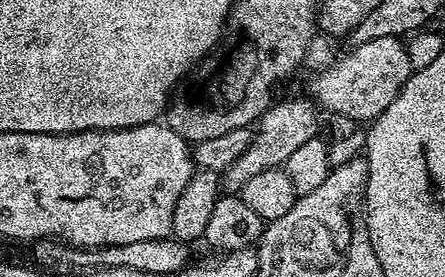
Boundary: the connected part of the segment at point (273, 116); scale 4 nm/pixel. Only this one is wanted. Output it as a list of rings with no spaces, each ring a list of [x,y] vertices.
[[[311,98],[305,99],[284,99],[273,102],[268,108],[268,112],[264,114],[258,121],[255,128],[252,144],[246,149],[246,153],[242,153],[242,157],[238,157],[238,161],[234,161],[223,172],[222,183],[229,192],[239,192],[242,185],[246,185],[246,181],[250,181],[250,177],[262,173],[271,167],[283,168],[285,161],[290,157],[290,153],[295,153],[302,145],[306,145],[306,141],[317,138],[320,127],[320,115],[315,102]]]

